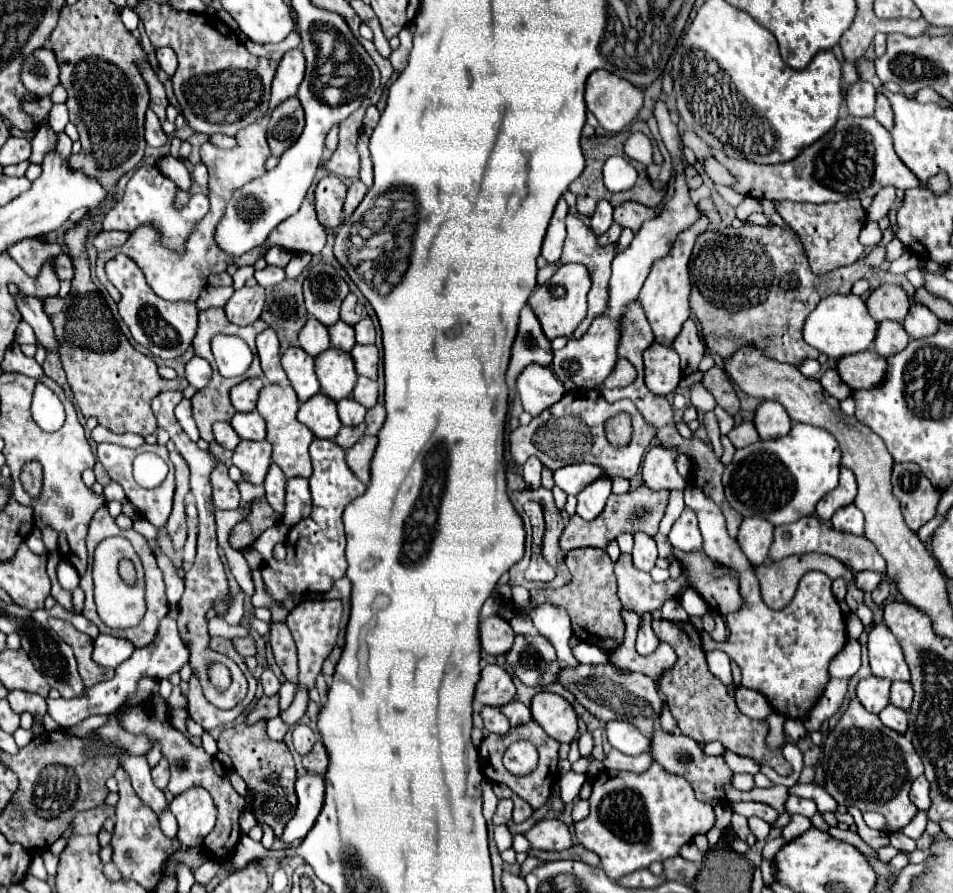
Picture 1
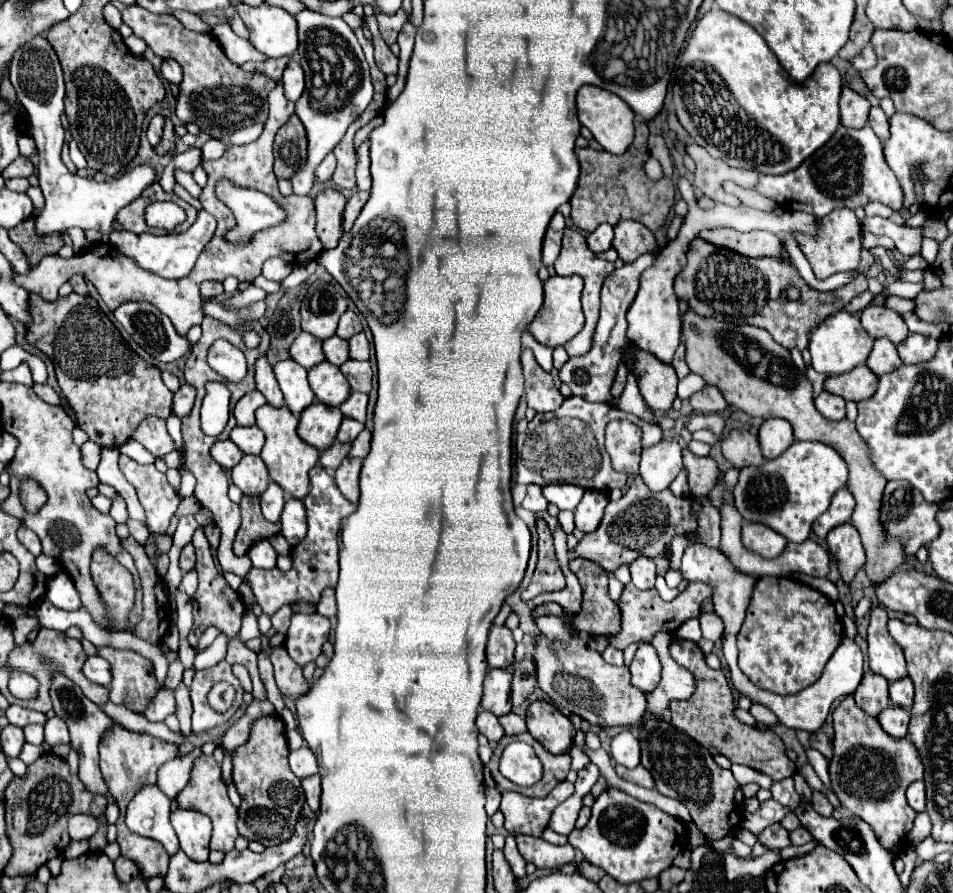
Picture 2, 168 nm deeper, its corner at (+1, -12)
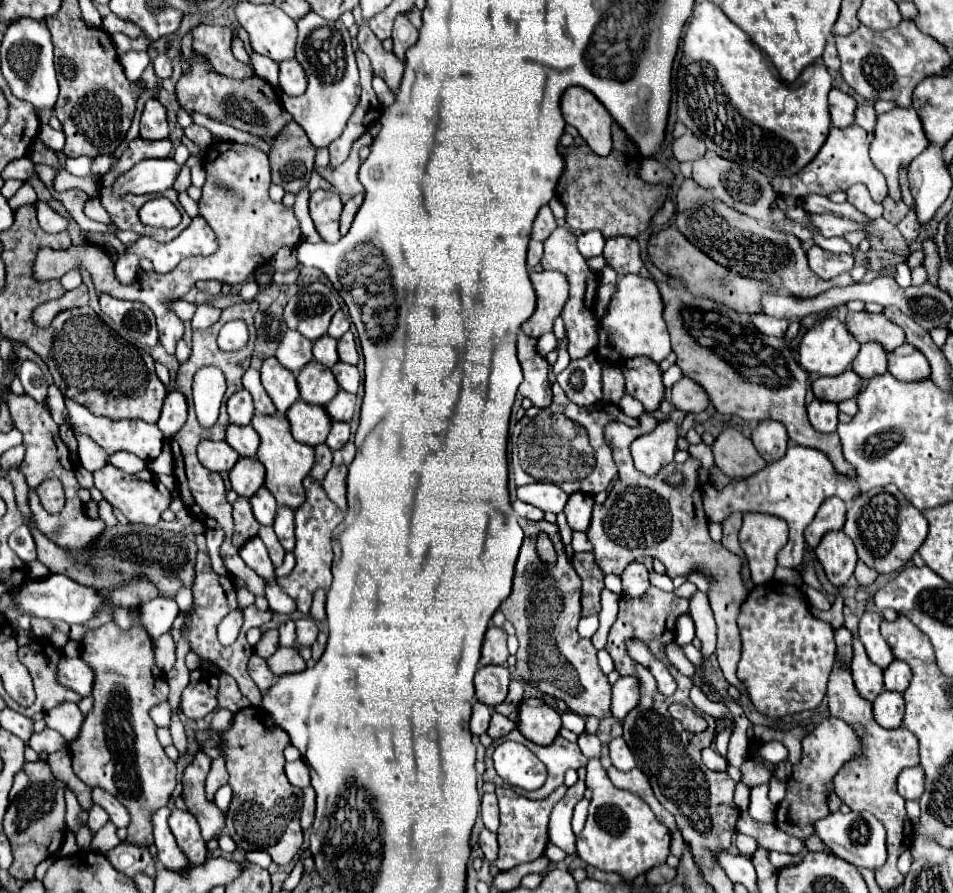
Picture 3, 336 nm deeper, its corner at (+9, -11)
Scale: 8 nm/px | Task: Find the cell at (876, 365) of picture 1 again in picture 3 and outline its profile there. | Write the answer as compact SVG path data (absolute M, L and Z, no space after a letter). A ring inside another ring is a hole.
M852 369L834 377L818 377L812 383L812 391L816 399L834 401L834 403L856 397L860 389L862 389L862 377L856 375Z

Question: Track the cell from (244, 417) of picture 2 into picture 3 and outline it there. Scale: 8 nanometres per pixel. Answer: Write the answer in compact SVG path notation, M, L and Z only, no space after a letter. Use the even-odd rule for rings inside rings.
M246 389L234 393L228 399L228 415L230 423L234 425L250 425L250 419L254 415L254 405L252 405L252 395Z

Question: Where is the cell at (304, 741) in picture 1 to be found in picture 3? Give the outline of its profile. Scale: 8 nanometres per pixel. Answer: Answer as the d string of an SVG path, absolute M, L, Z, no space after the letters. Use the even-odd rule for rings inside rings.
M298 759L298 761L288 761L286 763L286 775L288 775L288 781L300 789L308 787L310 785L310 775L308 775L308 765Z

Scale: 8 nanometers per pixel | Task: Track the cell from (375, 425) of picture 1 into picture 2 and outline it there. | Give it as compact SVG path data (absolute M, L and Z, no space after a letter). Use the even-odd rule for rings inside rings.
M362 430L360 436L352 442L352 448L350 448L350 458L366 458L366 454L370 452L370 440L372 440L372 434L368 430Z

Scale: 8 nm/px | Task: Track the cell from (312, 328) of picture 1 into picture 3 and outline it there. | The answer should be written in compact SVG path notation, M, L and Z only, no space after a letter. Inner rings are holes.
M286 331L286 335L278 345L276 359L286 369L298 373L306 363L312 361L312 341L298 331Z

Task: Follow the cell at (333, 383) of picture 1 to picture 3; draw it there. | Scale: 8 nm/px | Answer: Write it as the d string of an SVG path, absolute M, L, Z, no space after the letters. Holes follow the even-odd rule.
M310 361L298 375L300 397L312 405L322 405L332 401L332 395L340 389L332 371L316 361Z

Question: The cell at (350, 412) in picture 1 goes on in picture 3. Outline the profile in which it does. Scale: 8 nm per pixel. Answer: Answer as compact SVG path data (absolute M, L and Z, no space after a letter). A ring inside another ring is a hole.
M332 423L332 429L330 429L330 435L326 439L326 445L332 447L334 451L340 449L346 441L350 439L350 425L348 423Z

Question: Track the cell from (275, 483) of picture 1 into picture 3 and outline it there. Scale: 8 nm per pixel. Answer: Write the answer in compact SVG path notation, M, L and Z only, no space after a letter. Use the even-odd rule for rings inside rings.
M262 487L258 489L252 497L250 497L250 505L252 505L252 511L254 511L254 517L258 519L258 523L262 525L272 525L274 523L274 515L276 515L276 499L272 497L272 493Z

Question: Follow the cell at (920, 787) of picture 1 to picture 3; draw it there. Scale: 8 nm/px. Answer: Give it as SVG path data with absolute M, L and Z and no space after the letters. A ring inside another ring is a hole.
M916 765L910 769L904 769L898 775L898 793L906 799L906 801L916 801L920 799L924 791L924 771Z

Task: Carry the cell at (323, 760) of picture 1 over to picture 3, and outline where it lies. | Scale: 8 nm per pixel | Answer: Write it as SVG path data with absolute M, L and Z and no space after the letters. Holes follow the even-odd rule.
M312 787L304 789L304 807L300 813L300 821L302 821L302 829L308 829L314 821L314 789Z

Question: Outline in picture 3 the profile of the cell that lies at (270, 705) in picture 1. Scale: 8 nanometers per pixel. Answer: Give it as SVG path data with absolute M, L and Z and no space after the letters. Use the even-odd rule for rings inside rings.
M220 751L220 757L212 761L212 769L206 777L206 795L208 795L208 799L214 799L214 793L218 791L218 787L228 783L228 773L226 773L226 767L224 767L224 759L226 759L226 753Z

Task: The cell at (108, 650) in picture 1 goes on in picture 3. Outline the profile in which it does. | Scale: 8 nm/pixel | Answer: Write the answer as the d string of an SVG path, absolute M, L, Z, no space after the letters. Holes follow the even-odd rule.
M64 657L58 665L58 679L82 697L88 697L92 693L92 667L88 667L88 663L84 663L80 657Z

